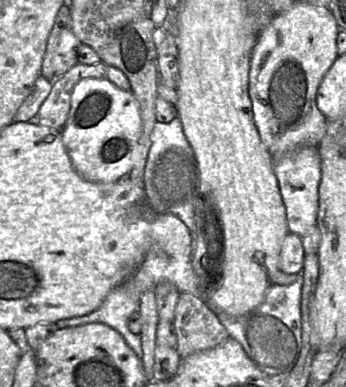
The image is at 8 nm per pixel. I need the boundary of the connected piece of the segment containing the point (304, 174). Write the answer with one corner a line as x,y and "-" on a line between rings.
302,146
274,161
274,172
286,209
288,231
304,237
317,226
321,159
318,147

